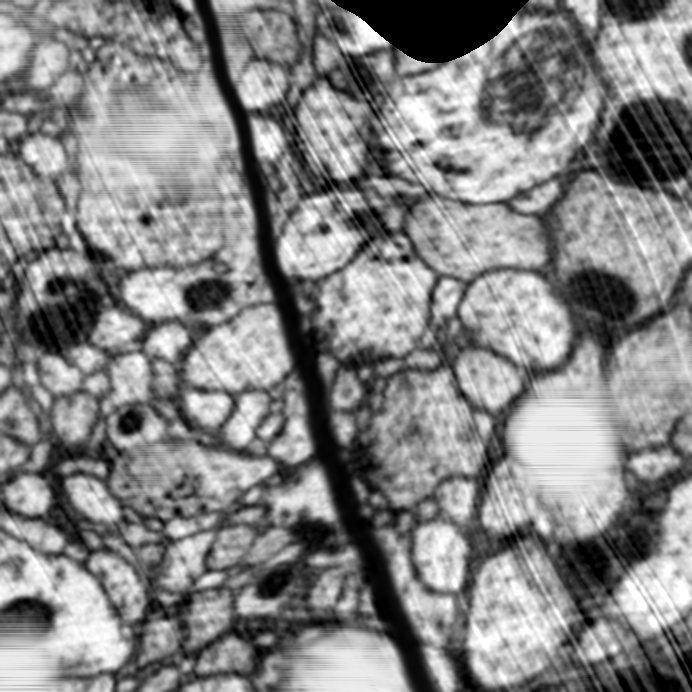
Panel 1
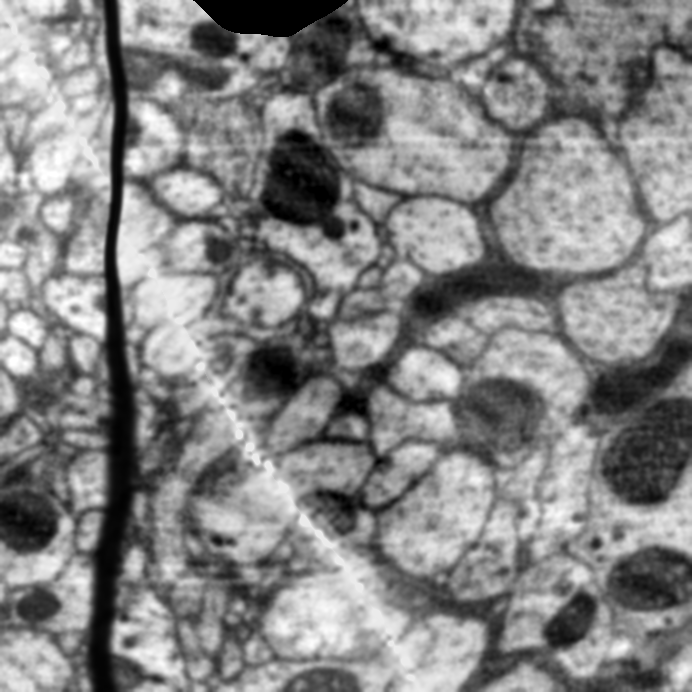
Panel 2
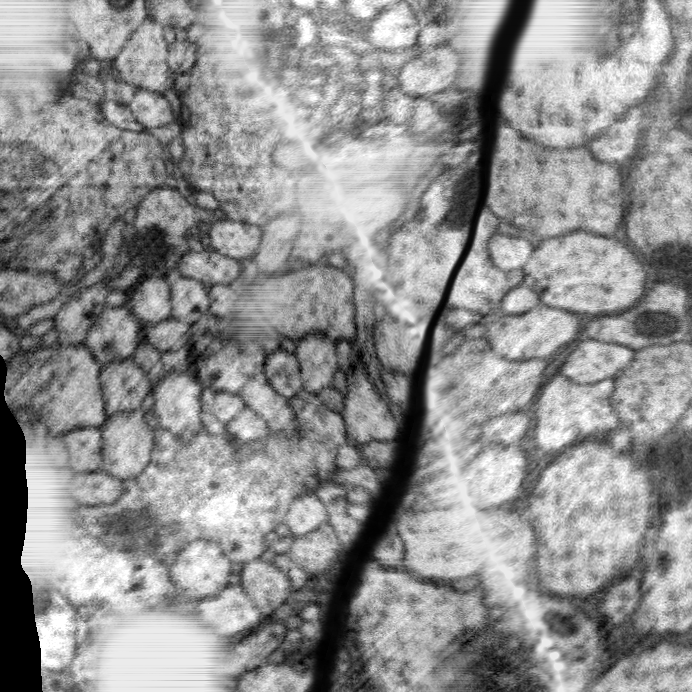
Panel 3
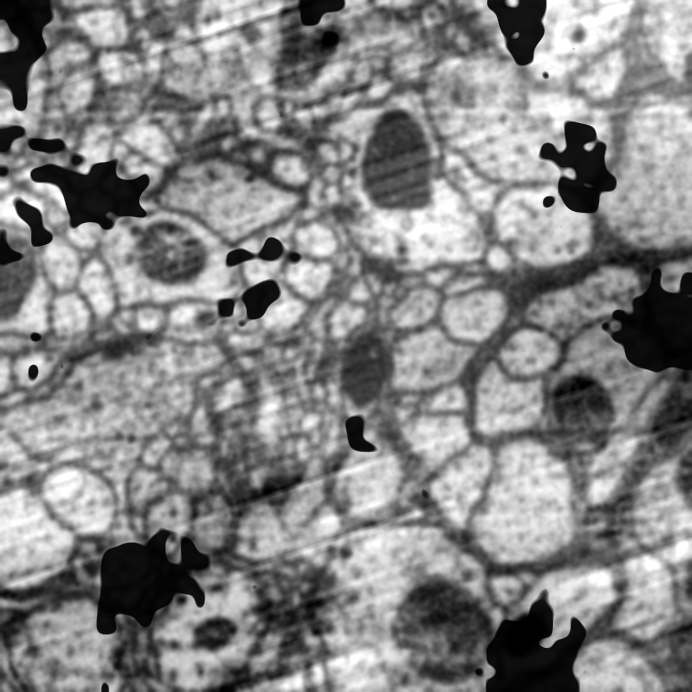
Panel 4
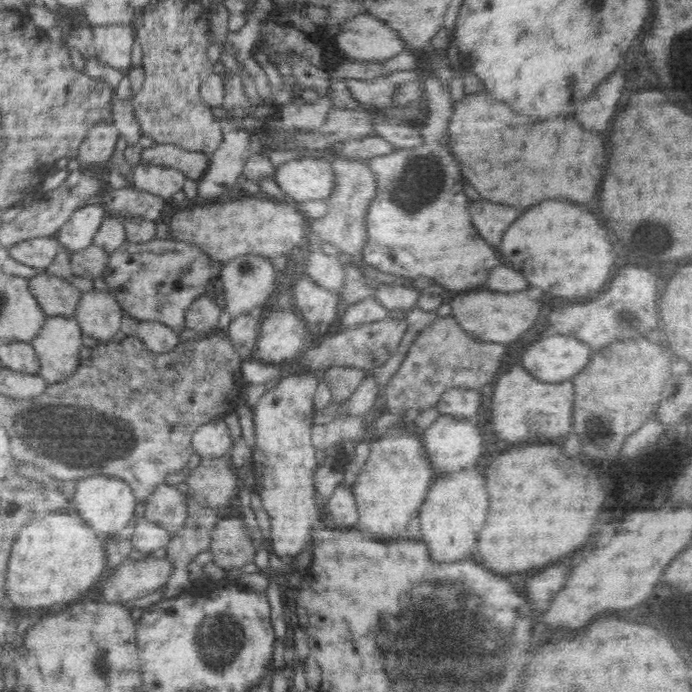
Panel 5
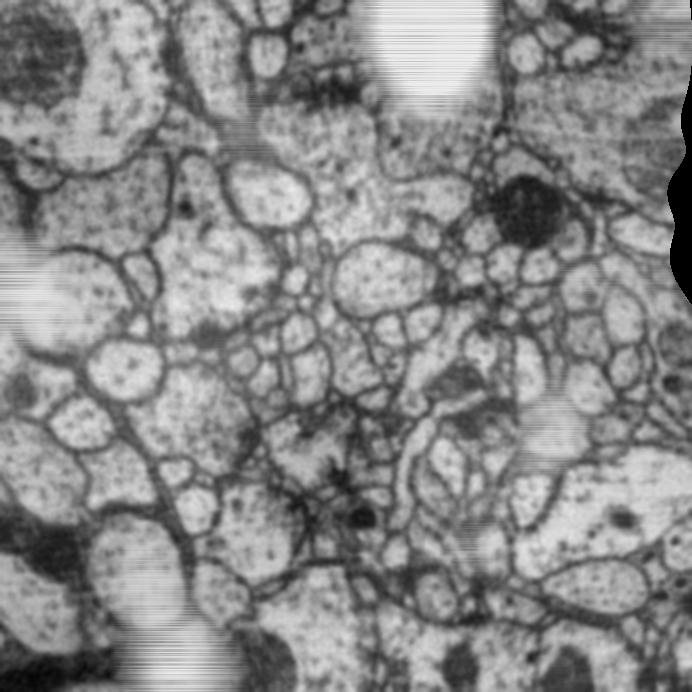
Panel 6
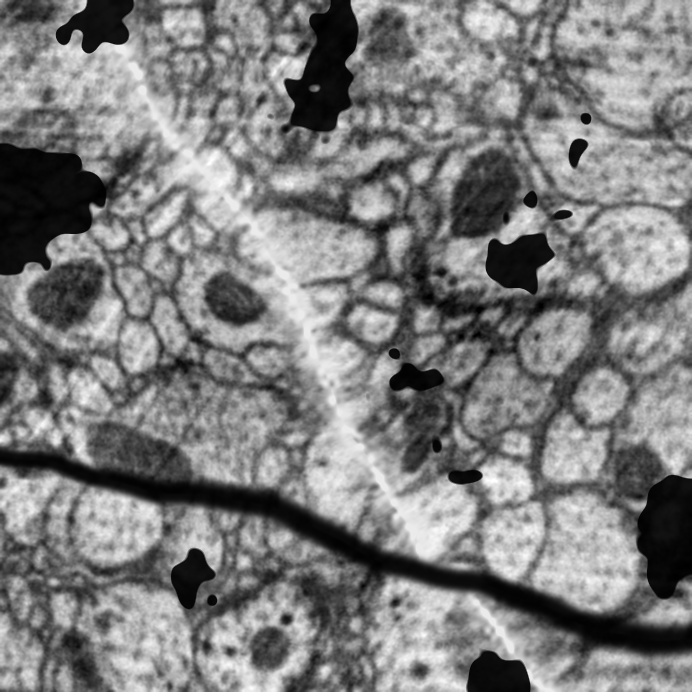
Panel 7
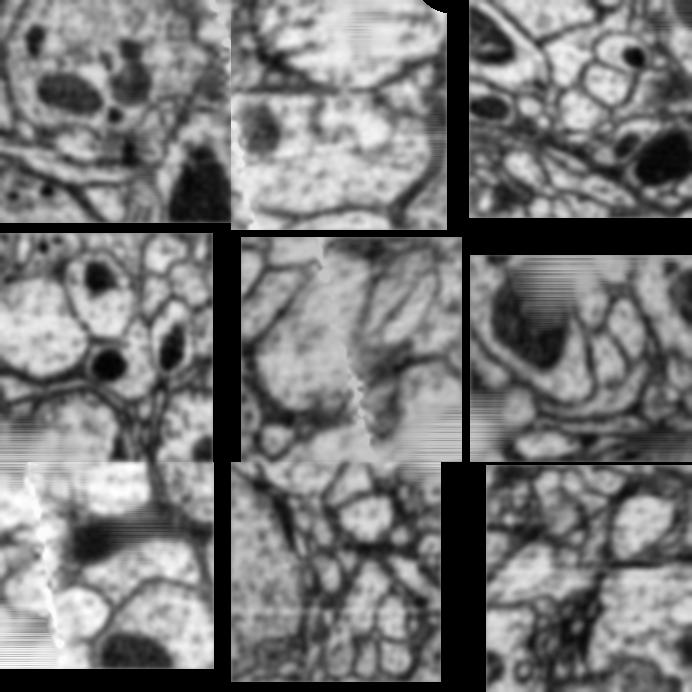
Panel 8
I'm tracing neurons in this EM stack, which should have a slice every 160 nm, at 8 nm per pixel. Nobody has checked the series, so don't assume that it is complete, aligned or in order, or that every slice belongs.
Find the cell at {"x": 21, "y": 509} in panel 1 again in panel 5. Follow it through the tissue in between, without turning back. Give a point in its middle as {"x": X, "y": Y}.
{"x": 57, "y": 348}

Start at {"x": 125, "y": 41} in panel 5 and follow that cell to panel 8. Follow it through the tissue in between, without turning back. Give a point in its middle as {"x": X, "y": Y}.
{"x": 367, "y": 520}

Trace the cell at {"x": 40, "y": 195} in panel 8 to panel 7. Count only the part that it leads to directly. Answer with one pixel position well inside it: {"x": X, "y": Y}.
{"x": 293, "y": 250}

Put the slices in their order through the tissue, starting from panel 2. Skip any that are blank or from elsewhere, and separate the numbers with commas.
2, 8, 4, 7, 5, 3, 6, 1

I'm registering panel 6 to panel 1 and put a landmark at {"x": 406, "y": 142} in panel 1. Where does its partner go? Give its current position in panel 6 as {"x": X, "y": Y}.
{"x": 153, "y": 88}

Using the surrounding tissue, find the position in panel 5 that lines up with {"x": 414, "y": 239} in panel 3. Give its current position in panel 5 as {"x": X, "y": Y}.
{"x": 381, "y": 218}

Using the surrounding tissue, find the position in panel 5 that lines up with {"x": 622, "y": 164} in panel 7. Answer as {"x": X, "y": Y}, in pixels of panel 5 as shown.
{"x": 530, "y": 145}

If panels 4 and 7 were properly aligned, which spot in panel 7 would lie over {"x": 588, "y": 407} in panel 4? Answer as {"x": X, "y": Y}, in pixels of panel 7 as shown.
{"x": 639, "y": 458}

